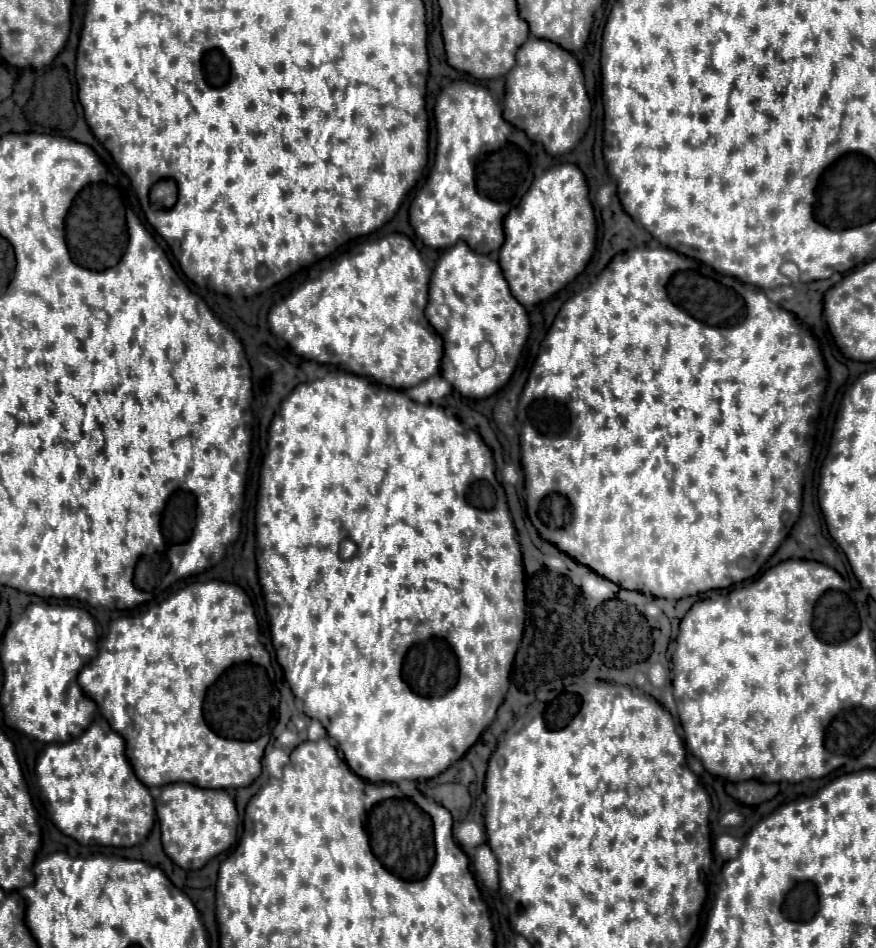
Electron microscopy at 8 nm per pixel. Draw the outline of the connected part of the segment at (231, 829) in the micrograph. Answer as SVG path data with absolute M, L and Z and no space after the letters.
M190 783L162 787L156 799L156 815L162 831L164 853L182 869L202 869L212 857L226 851L236 841L238 813L234 799L224 789L200 789Z

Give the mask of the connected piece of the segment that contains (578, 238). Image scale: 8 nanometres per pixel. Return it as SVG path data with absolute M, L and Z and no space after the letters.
M558 165L538 177L522 197L520 205L516 205L516 209L512 209L512 213L508 213L508 217L504 219L504 237L506 239L498 253L498 263L512 295L524 307L532 307L546 301L546 297L552 297L566 283L574 281L590 261L596 237L594 209L588 199L588 185L582 171L576 165Z

